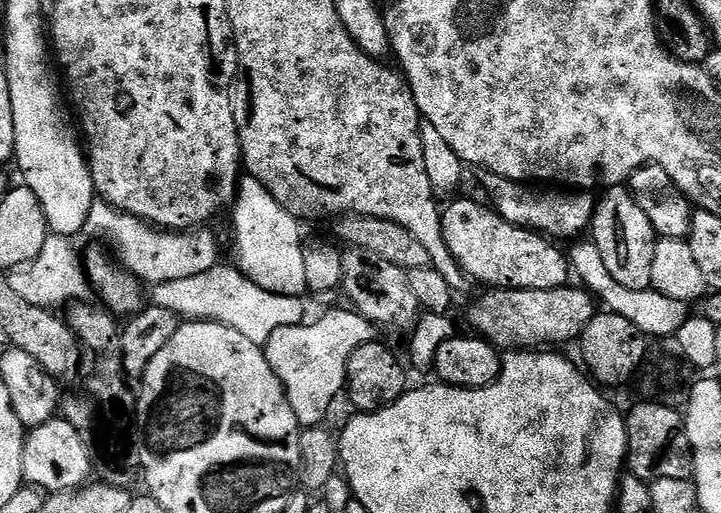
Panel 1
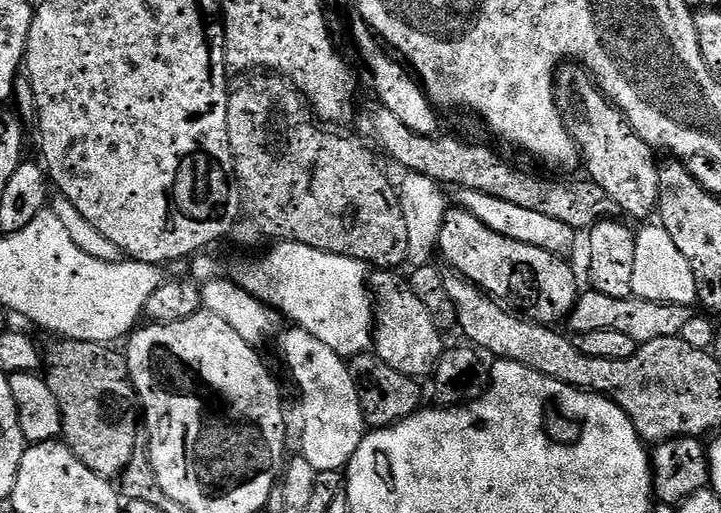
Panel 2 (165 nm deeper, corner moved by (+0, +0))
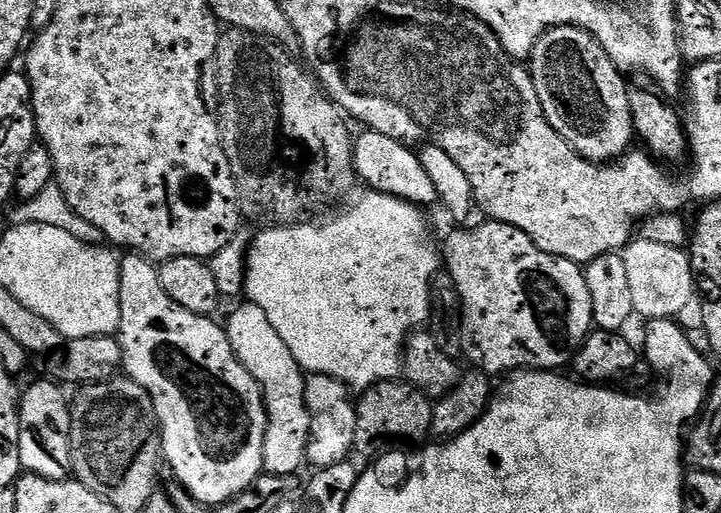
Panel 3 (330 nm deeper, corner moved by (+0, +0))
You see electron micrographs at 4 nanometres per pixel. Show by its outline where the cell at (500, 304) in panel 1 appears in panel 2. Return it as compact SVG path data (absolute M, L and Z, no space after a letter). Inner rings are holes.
M595 290L581 291L575 306L572 307L572 314L568 317L567 327L573 328L571 331L576 334L591 334L594 330L618 330L621 334L627 334L629 338L634 338L634 342L639 346L646 342L654 342L654 338L670 338L681 335L686 322L690 322L694 317L694 312L687 304L667 304L666 302L650 302L637 296L627 296L626 298L610 298L610 294L602 294Z

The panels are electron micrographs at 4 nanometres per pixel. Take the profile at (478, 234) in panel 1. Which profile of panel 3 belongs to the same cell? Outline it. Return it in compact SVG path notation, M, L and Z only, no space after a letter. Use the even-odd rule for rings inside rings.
M485 219L483 223L478 225L477 228L464 228L468 226L457 227L460 229L457 232L450 233L448 241L442 244L443 267L450 274L450 278L454 278L454 286L458 290L460 312L462 313L459 317L458 325L460 324L460 336L464 339L460 344L460 348L464 351L465 358L472 363L469 365L475 366L489 378L497 378L496 376L500 375L500 377L503 377L505 374L521 370L556 372L557 370L564 370L564 368L567 369L571 365L572 357L575 356L584 339L588 337L589 332L593 331L594 328L592 322L592 303L590 302L590 286L586 286L584 268L569 260L559 260L557 256L546 254L530 237L522 234L522 230L518 230L514 226L490 219Z

